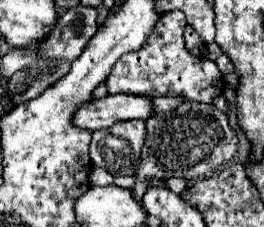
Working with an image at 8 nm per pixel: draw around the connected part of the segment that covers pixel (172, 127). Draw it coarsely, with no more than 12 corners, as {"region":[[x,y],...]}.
{"region":[[186,100],[146,120],[136,200],[150,180],[196,180],[234,156],[226,114]]}

